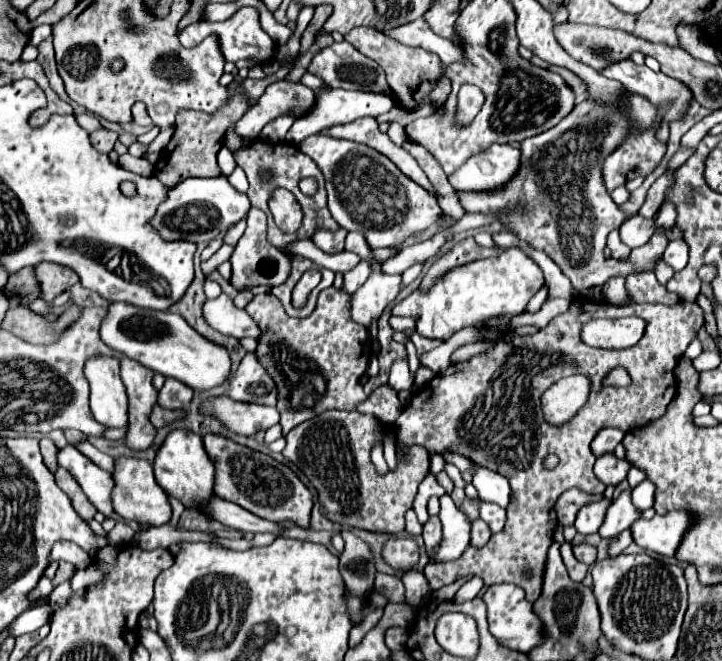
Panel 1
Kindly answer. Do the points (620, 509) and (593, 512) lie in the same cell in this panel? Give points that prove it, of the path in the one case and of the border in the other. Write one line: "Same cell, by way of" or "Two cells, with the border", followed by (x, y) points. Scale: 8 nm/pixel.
Two cells, with the border (598, 532), (601, 522), (604, 520), (605, 510), (611, 505), (611, 500)

